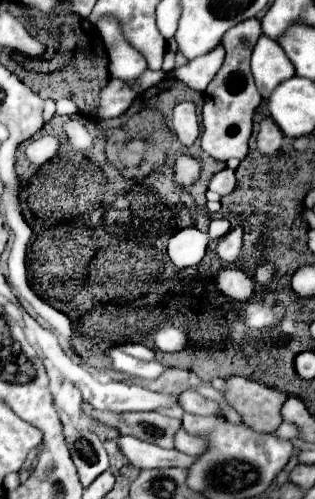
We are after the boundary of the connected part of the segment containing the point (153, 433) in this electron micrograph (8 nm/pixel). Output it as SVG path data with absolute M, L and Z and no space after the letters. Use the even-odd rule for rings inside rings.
M82 402L82 412L104 426L116 428L120 434L130 434L162 448L174 446L174 434L182 426L180 420L168 418L160 412L100 412L86 402Z

